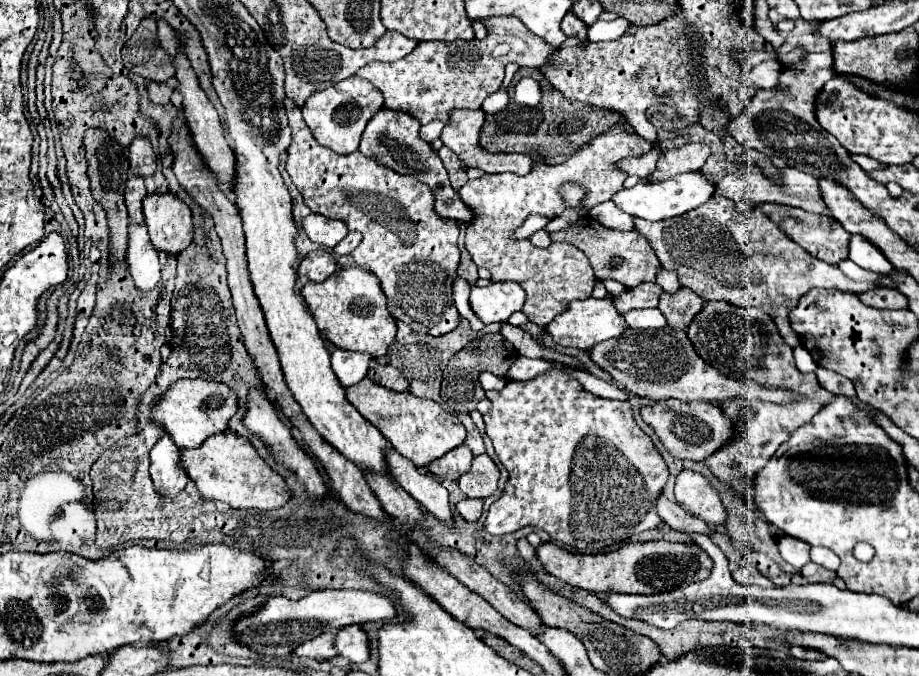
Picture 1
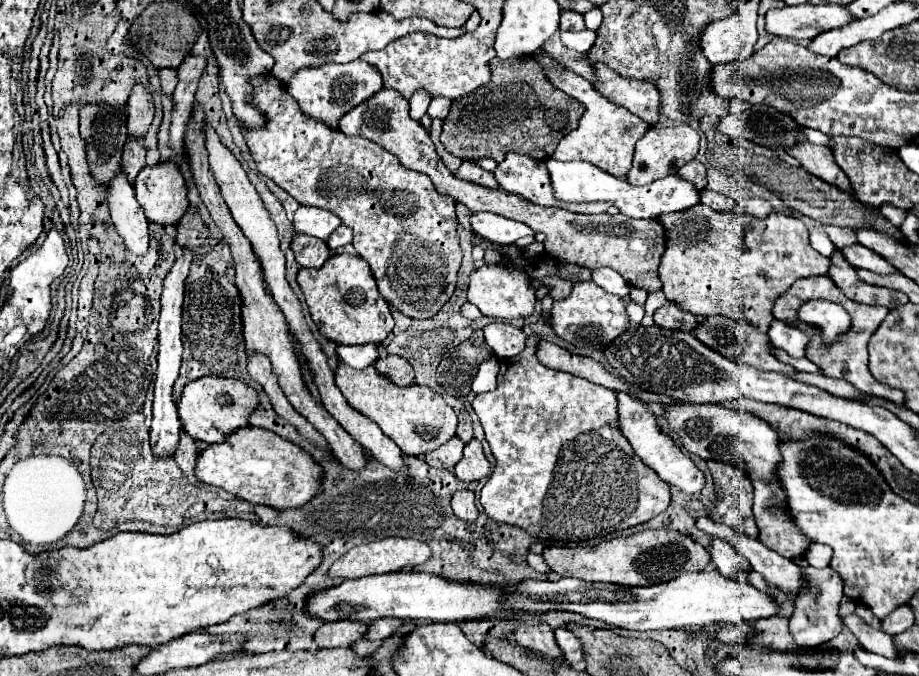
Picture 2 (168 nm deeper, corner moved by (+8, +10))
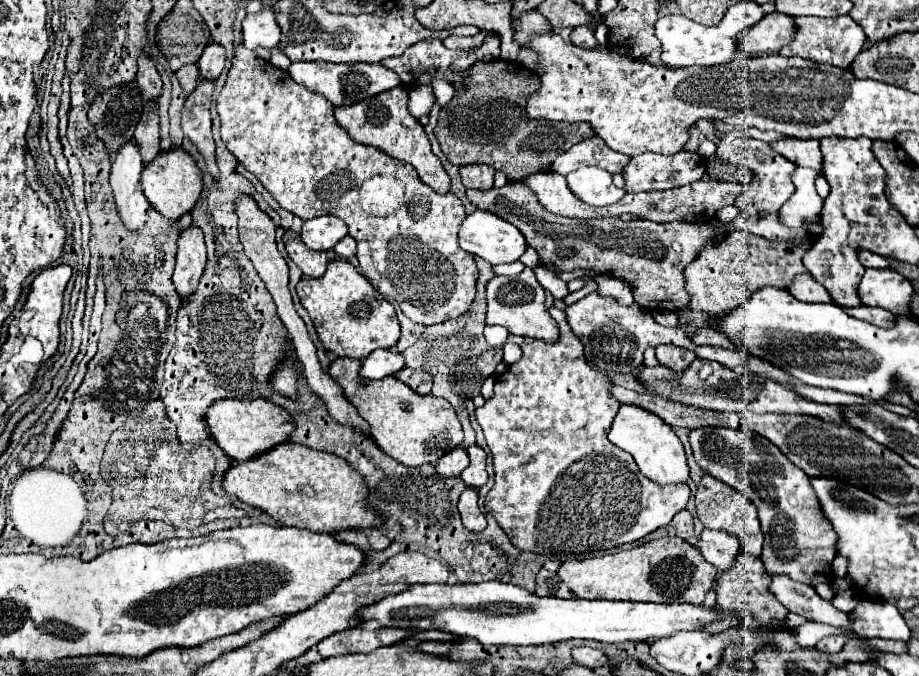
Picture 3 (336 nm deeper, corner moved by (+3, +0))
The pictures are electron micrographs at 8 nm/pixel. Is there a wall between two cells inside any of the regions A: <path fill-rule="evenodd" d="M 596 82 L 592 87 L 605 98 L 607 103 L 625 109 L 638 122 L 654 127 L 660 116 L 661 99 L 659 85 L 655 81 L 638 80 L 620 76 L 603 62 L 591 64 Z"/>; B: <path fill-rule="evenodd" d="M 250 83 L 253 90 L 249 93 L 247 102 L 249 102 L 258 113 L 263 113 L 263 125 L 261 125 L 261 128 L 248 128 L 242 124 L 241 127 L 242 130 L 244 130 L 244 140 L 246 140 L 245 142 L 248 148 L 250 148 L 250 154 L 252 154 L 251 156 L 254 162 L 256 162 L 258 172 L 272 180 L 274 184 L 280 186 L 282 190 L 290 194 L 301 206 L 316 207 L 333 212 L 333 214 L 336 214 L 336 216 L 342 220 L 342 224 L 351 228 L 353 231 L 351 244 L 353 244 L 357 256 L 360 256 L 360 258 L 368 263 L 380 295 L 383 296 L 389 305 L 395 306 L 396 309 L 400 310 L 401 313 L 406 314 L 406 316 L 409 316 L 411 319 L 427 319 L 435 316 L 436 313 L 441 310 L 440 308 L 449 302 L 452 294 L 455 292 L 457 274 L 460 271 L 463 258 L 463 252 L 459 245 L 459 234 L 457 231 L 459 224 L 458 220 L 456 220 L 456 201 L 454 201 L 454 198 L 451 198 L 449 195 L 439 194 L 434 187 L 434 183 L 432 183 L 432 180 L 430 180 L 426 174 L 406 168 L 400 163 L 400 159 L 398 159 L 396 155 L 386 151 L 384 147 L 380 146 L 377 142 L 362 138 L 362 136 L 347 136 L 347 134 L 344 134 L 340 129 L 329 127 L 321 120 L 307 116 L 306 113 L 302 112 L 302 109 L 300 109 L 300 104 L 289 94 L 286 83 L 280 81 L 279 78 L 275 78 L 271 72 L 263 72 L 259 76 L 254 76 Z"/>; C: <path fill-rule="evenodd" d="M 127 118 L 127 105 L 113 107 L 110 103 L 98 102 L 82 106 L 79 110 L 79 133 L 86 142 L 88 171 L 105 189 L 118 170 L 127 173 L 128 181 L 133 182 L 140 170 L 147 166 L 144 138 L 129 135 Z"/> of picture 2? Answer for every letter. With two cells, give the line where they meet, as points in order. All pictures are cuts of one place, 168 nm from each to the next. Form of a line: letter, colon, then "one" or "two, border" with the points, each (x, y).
A: one
B: one
C: two, border (129, 135), (125, 139), (122, 148), (120, 157), (121, 169)

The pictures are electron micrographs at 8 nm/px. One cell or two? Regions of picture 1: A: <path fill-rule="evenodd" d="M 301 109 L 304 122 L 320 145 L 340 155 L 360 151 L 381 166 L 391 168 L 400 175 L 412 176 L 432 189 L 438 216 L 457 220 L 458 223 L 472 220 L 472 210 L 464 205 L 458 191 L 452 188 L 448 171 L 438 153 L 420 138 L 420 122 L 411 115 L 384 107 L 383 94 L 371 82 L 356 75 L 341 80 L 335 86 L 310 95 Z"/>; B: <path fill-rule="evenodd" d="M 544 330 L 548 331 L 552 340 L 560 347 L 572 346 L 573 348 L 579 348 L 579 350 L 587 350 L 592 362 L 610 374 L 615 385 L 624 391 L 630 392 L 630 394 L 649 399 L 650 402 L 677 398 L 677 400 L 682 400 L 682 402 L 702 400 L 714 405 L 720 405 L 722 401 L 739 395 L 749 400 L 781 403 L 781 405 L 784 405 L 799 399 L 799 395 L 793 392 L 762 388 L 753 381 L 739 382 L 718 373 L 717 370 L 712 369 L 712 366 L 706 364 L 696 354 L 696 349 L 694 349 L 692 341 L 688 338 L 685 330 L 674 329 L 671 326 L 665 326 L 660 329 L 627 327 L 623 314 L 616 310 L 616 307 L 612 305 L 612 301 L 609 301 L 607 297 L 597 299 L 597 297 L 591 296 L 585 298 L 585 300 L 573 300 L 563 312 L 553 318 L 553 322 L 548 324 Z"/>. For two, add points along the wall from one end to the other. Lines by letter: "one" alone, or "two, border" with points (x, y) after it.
A: two, border (383, 107), (367, 122), (359, 140), (358, 150)
B: two, border (626, 326), (614, 337), (599, 341), (587, 351)

